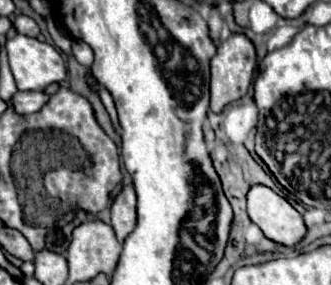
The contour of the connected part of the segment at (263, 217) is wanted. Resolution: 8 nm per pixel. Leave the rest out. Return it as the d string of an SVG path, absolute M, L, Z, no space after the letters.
M253 185L249 189L247 213L267 239L281 245L293 247L307 233L303 217L293 205L265 185Z

